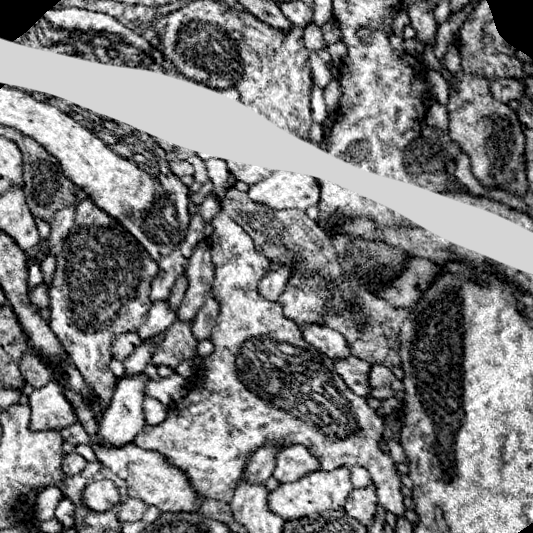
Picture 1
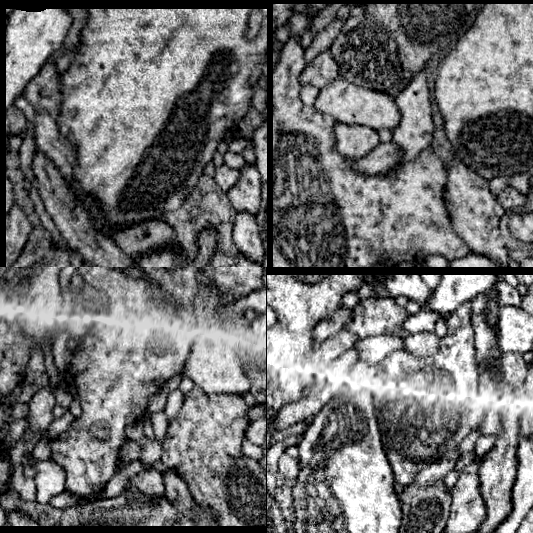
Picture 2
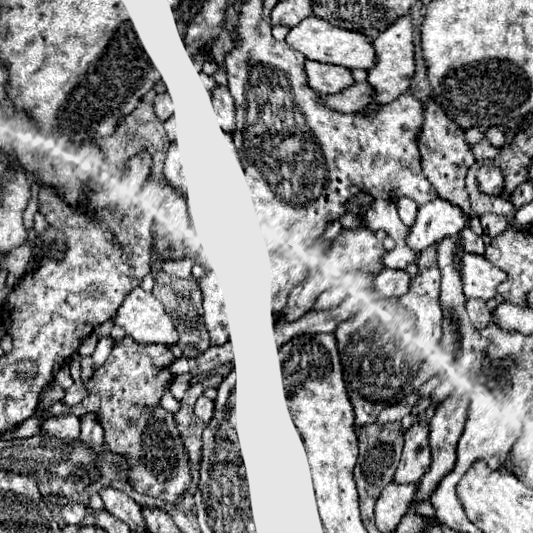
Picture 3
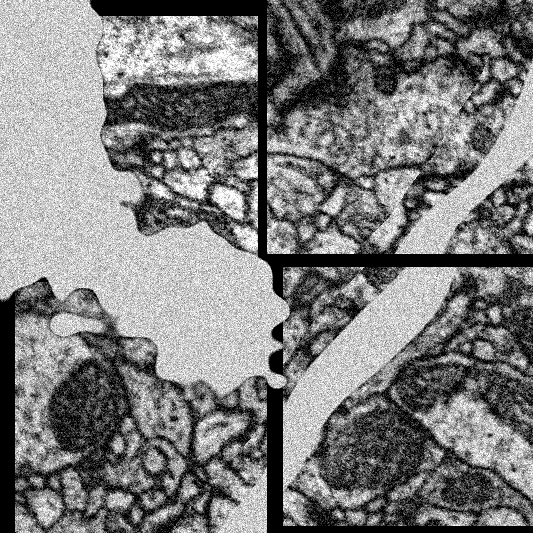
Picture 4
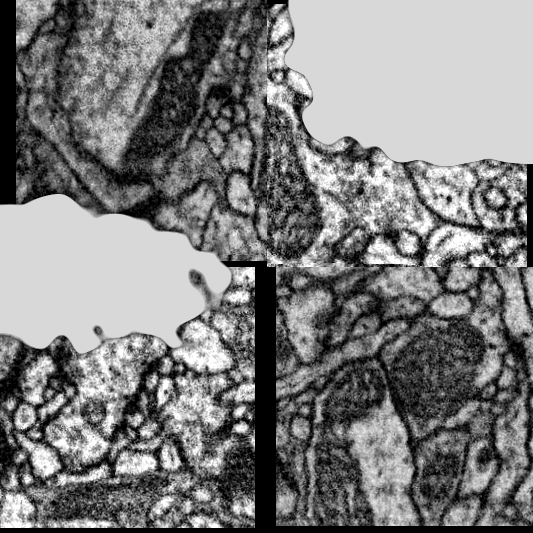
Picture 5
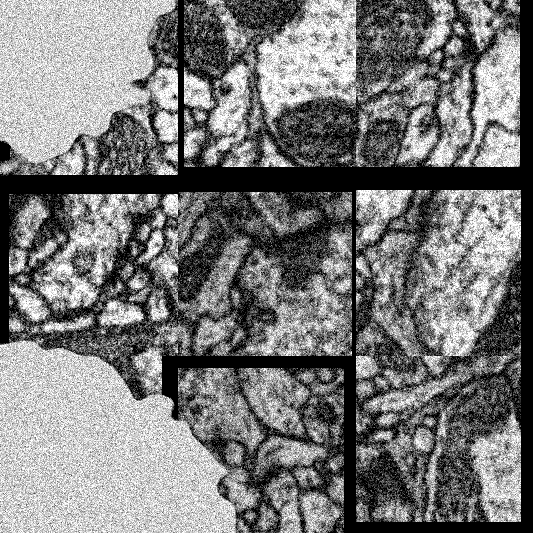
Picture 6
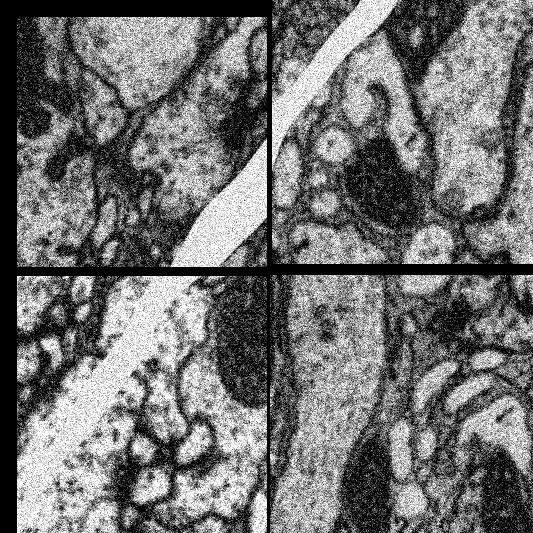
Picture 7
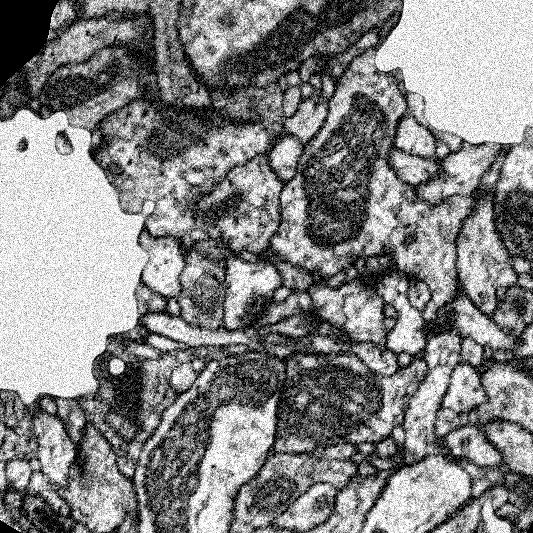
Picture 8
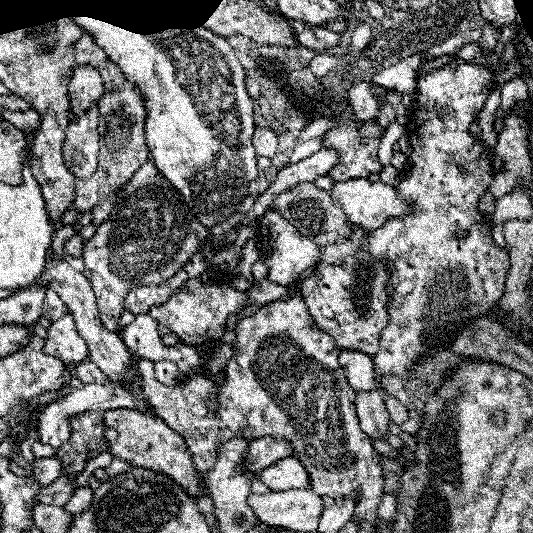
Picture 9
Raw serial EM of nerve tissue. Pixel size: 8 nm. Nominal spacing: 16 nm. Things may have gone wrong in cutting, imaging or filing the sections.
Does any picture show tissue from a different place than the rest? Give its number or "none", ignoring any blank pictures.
7

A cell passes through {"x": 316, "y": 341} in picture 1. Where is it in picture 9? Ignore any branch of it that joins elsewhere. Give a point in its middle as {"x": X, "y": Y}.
{"x": 357, "y": 366}

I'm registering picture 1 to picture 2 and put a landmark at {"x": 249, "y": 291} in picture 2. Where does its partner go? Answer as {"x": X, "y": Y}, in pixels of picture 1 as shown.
{"x": 285, "y": 286}

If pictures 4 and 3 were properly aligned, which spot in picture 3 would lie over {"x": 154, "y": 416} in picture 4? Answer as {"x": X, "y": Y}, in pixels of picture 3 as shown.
{"x": 453, "y": 156}

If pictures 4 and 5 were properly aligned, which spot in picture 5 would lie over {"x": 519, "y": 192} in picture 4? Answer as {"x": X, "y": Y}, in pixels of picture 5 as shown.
{"x": 121, "y": 436}

